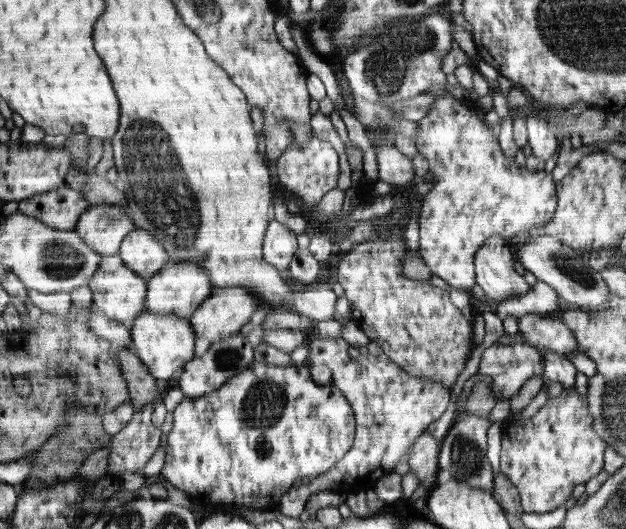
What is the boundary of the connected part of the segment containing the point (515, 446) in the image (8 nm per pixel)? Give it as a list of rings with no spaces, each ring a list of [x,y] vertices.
[[[576,389],[566,391],[550,399],[532,419],[523,425],[503,422],[499,470],[518,489],[522,513],[548,513],[565,505],[575,487],[586,484],[592,477],[603,471],[607,444],[593,429],[593,417],[588,410],[588,395],[582,398]]]

